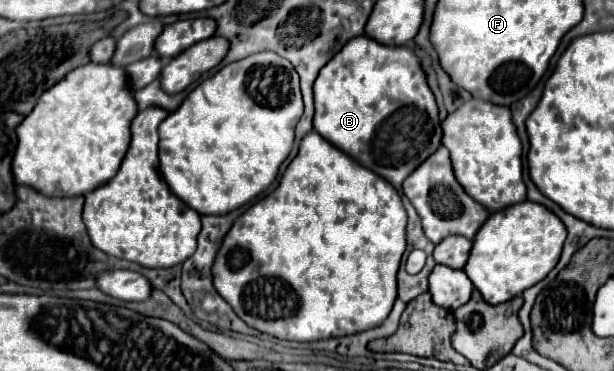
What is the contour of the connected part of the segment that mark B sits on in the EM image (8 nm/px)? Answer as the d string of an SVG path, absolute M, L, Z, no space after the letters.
M365 35L347 41L347 45L319 71L319 77L313 85L313 97L313 129L337 149L359 161L363 167L387 179L395 189L401 189L403 179L441 145L435 97L425 81L419 59L407 47L391 49L371 41L371 37Z

